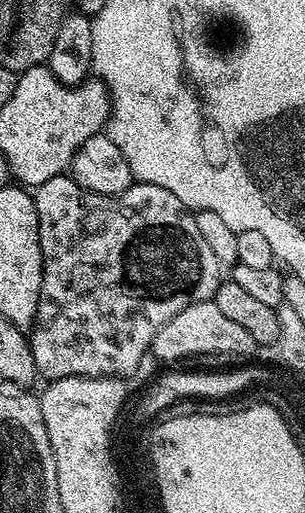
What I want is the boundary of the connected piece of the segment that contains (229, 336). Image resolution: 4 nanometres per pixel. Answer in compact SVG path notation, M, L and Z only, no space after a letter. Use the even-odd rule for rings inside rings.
M211 300L191 303L175 319L167 319L155 335L151 353L161 361L181 361L184 357L245 357L258 349L257 341L251 339L249 332L219 311Z

